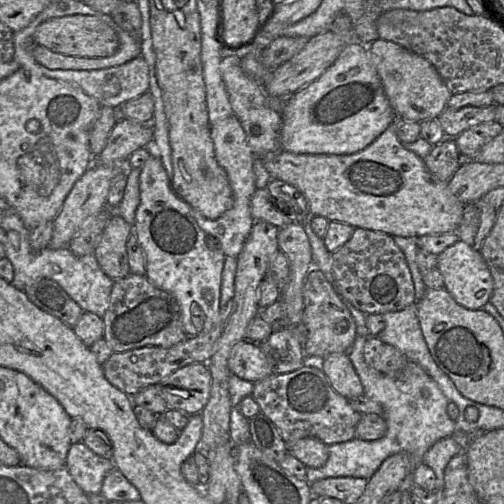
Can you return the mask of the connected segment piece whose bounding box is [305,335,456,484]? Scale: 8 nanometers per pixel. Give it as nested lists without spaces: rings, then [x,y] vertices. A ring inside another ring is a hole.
[[[357,335],[348,350],[348,357],[364,388],[364,395],[382,407],[382,416],[387,423],[386,434],[374,441],[353,438],[352,440],[328,445],[329,457],[319,468],[307,467],[305,480],[312,484],[329,477],[361,477],[369,480],[383,461],[389,456],[407,452],[414,458],[414,469],[423,462],[429,448],[438,440],[452,436],[456,430],[455,421],[447,414],[449,400],[437,383],[413,361],[394,375],[386,375],[367,365],[363,348],[371,335]]]

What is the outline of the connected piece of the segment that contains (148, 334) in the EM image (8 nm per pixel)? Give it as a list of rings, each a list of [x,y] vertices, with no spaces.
[[[130,273],[114,280],[107,311],[103,316],[104,335],[113,352],[124,352],[145,346],[170,348],[188,336],[183,330],[176,299],[155,287],[145,275]]]

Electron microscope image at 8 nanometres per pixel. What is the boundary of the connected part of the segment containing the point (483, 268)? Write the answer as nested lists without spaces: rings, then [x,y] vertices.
[[[462,240],[448,247],[438,255],[438,265],[443,276],[445,289],[461,306],[470,310],[479,310],[490,300],[493,292],[493,278],[480,251],[476,251]]]

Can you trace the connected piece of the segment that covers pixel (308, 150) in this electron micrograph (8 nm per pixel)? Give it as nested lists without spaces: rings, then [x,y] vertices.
[[[347,45],[336,61],[314,82],[284,98],[281,112],[281,149],[295,154],[351,155],[367,148],[395,120],[395,114],[384,93],[375,69],[369,45]]]

